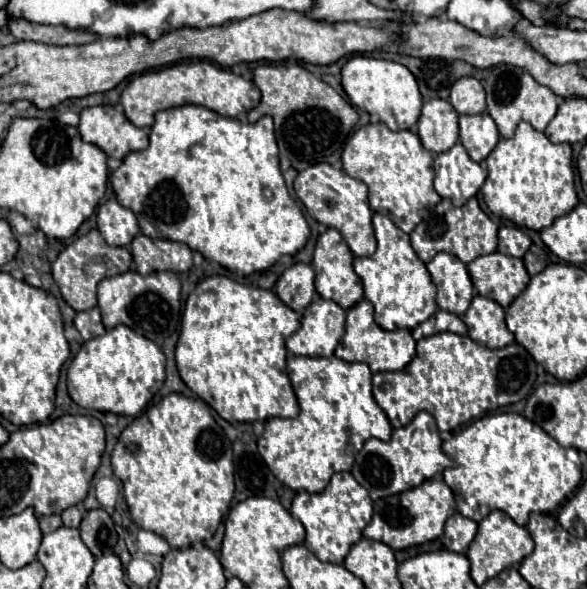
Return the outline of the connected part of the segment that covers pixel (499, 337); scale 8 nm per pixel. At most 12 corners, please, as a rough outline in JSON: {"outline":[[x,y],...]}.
{"outline":[[475,296],[463,314],[467,334],[481,346],[505,348],[515,338],[503,308]]}

